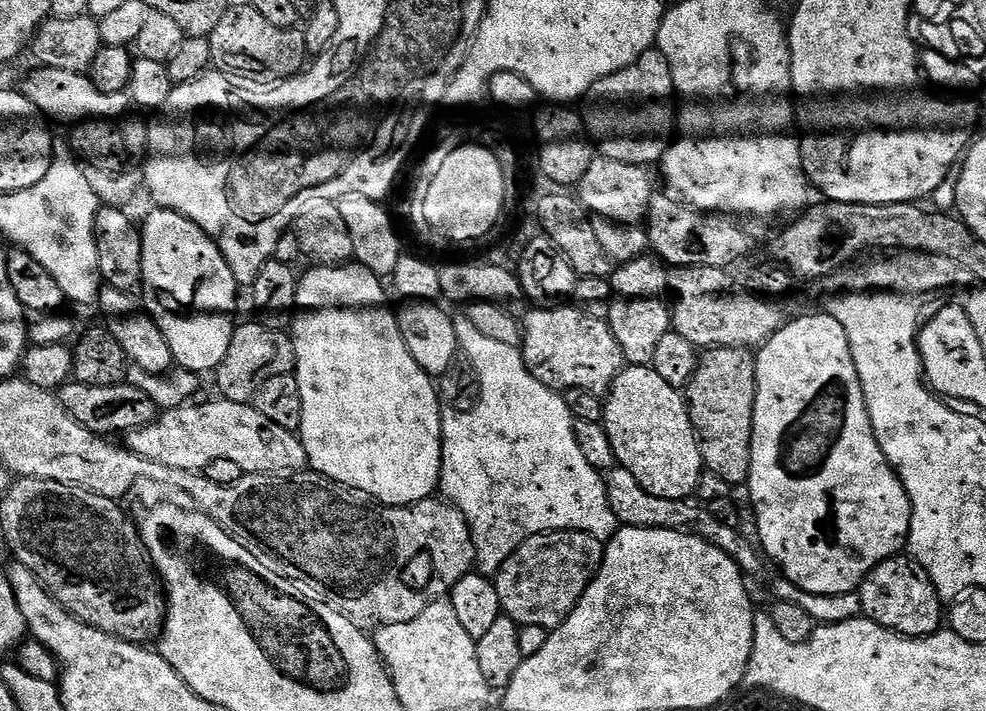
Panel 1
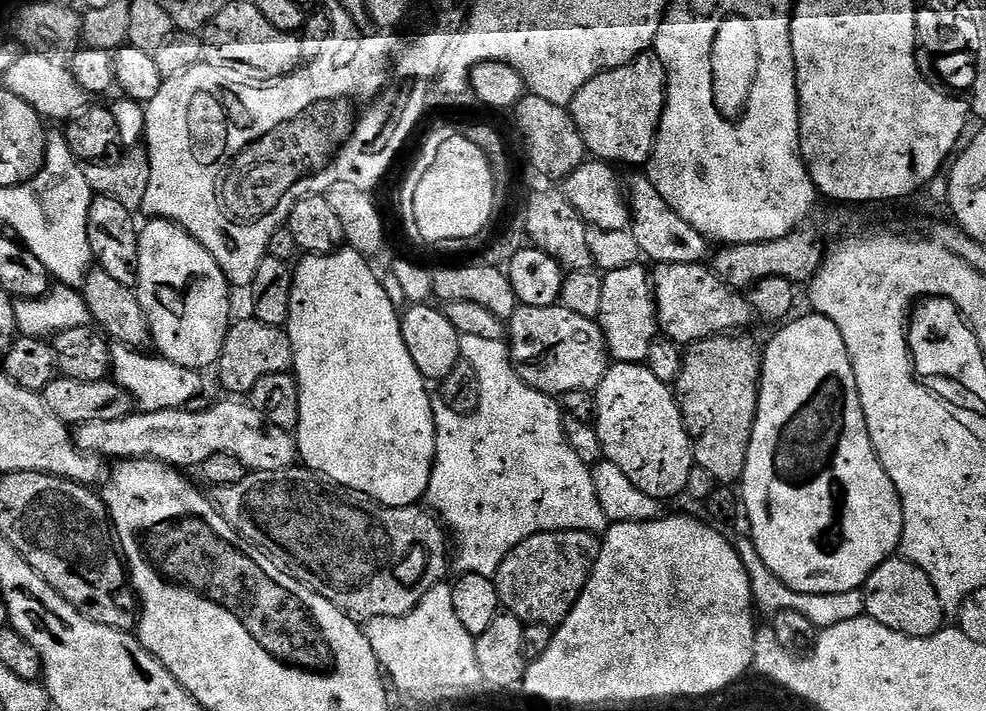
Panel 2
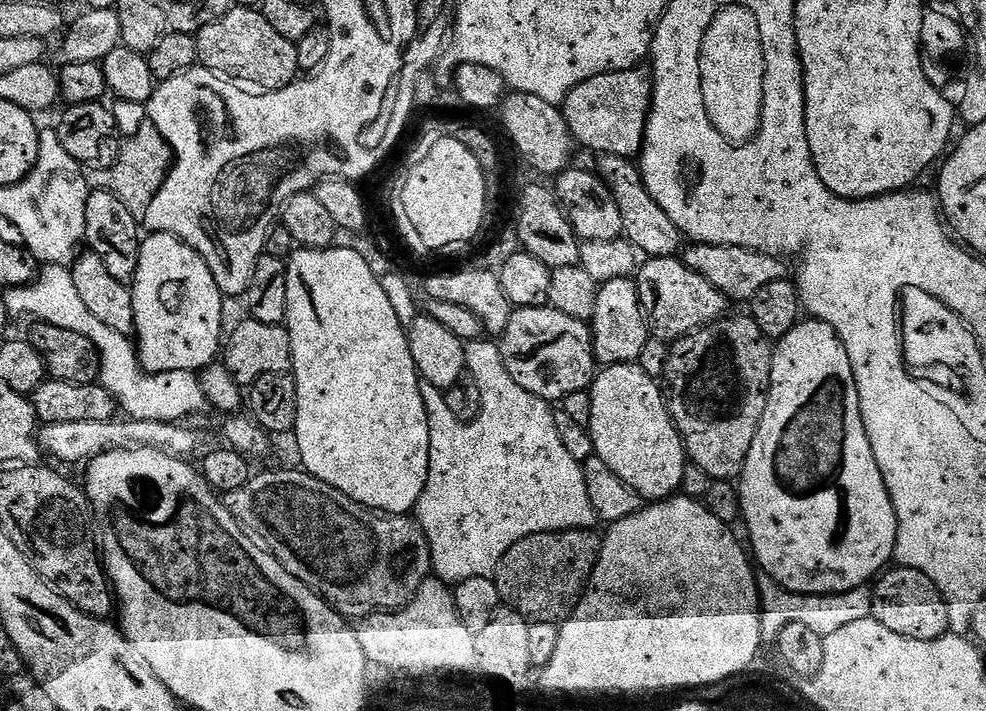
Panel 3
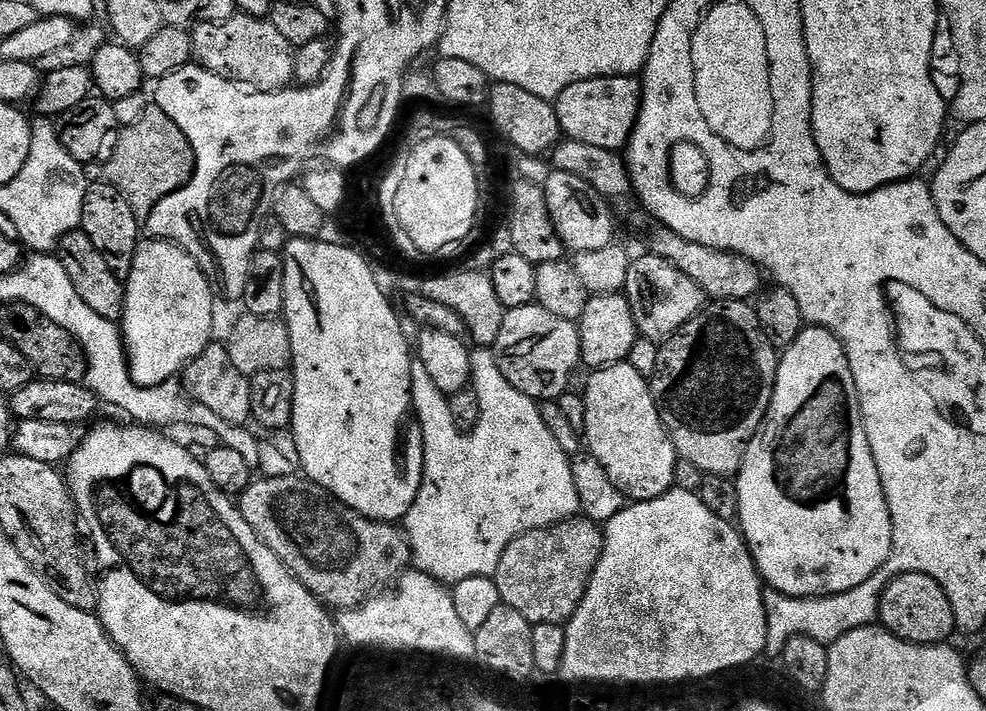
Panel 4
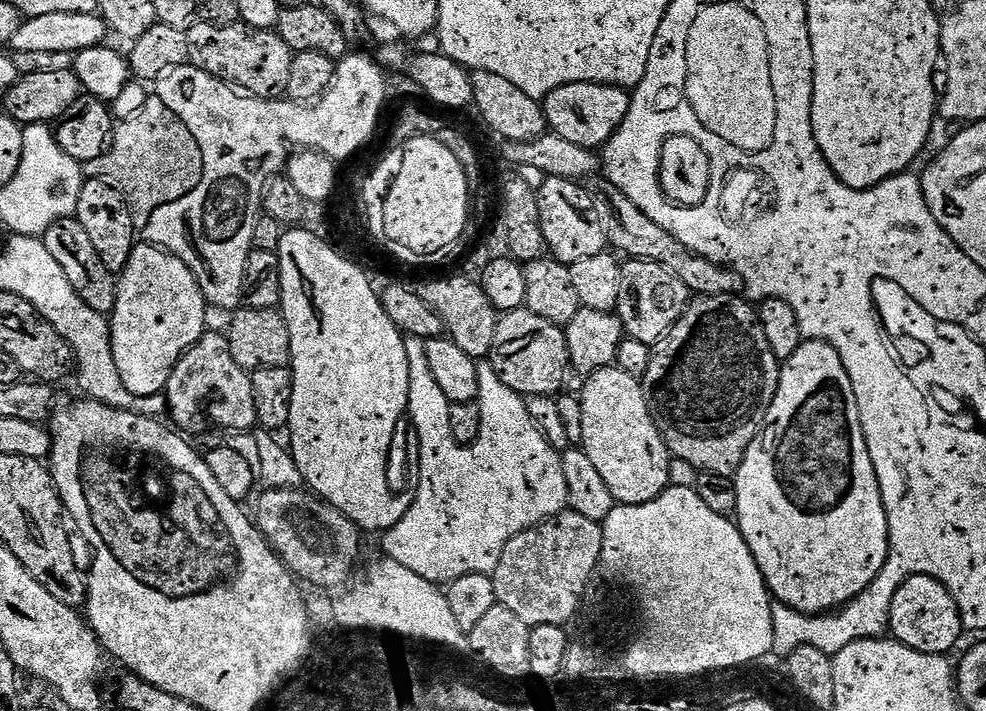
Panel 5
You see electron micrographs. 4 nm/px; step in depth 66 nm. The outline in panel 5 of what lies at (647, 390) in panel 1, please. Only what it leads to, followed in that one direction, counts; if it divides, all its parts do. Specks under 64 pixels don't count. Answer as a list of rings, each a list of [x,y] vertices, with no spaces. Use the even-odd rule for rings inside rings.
[[[615,366],[592,373],[583,383],[584,389],[579,389],[578,395],[582,406],[580,444],[586,458],[590,458],[590,463],[598,470],[602,482],[606,482],[606,486],[610,486],[610,494],[616,499],[617,504],[645,504],[658,498],[670,487],[668,483],[670,453],[650,414],[643,383]]]

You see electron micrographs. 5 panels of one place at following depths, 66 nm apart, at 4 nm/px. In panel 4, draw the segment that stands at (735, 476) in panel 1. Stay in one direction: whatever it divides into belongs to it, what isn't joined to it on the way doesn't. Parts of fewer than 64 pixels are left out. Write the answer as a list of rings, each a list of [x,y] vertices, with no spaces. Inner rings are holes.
[[[747,300],[709,303],[664,341],[658,354],[658,370],[654,370],[650,383],[658,414],[674,442],[677,457],[694,462],[705,476],[735,477],[744,464],[750,442],[764,424],[779,365],[778,350],[766,338],[756,309]]]

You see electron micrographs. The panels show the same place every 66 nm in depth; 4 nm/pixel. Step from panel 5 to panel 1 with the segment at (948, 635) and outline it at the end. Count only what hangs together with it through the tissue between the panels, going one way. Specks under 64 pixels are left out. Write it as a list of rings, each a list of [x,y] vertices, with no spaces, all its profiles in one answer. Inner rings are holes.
[[[901,554],[891,556],[889,560],[882,561],[859,586],[860,610],[867,619],[873,620],[878,626],[882,626],[891,632],[897,632],[900,636],[932,636],[941,631],[946,620],[946,608],[942,603],[934,582],[930,582],[930,574],[922,570],[922,566],[911,555]]]

